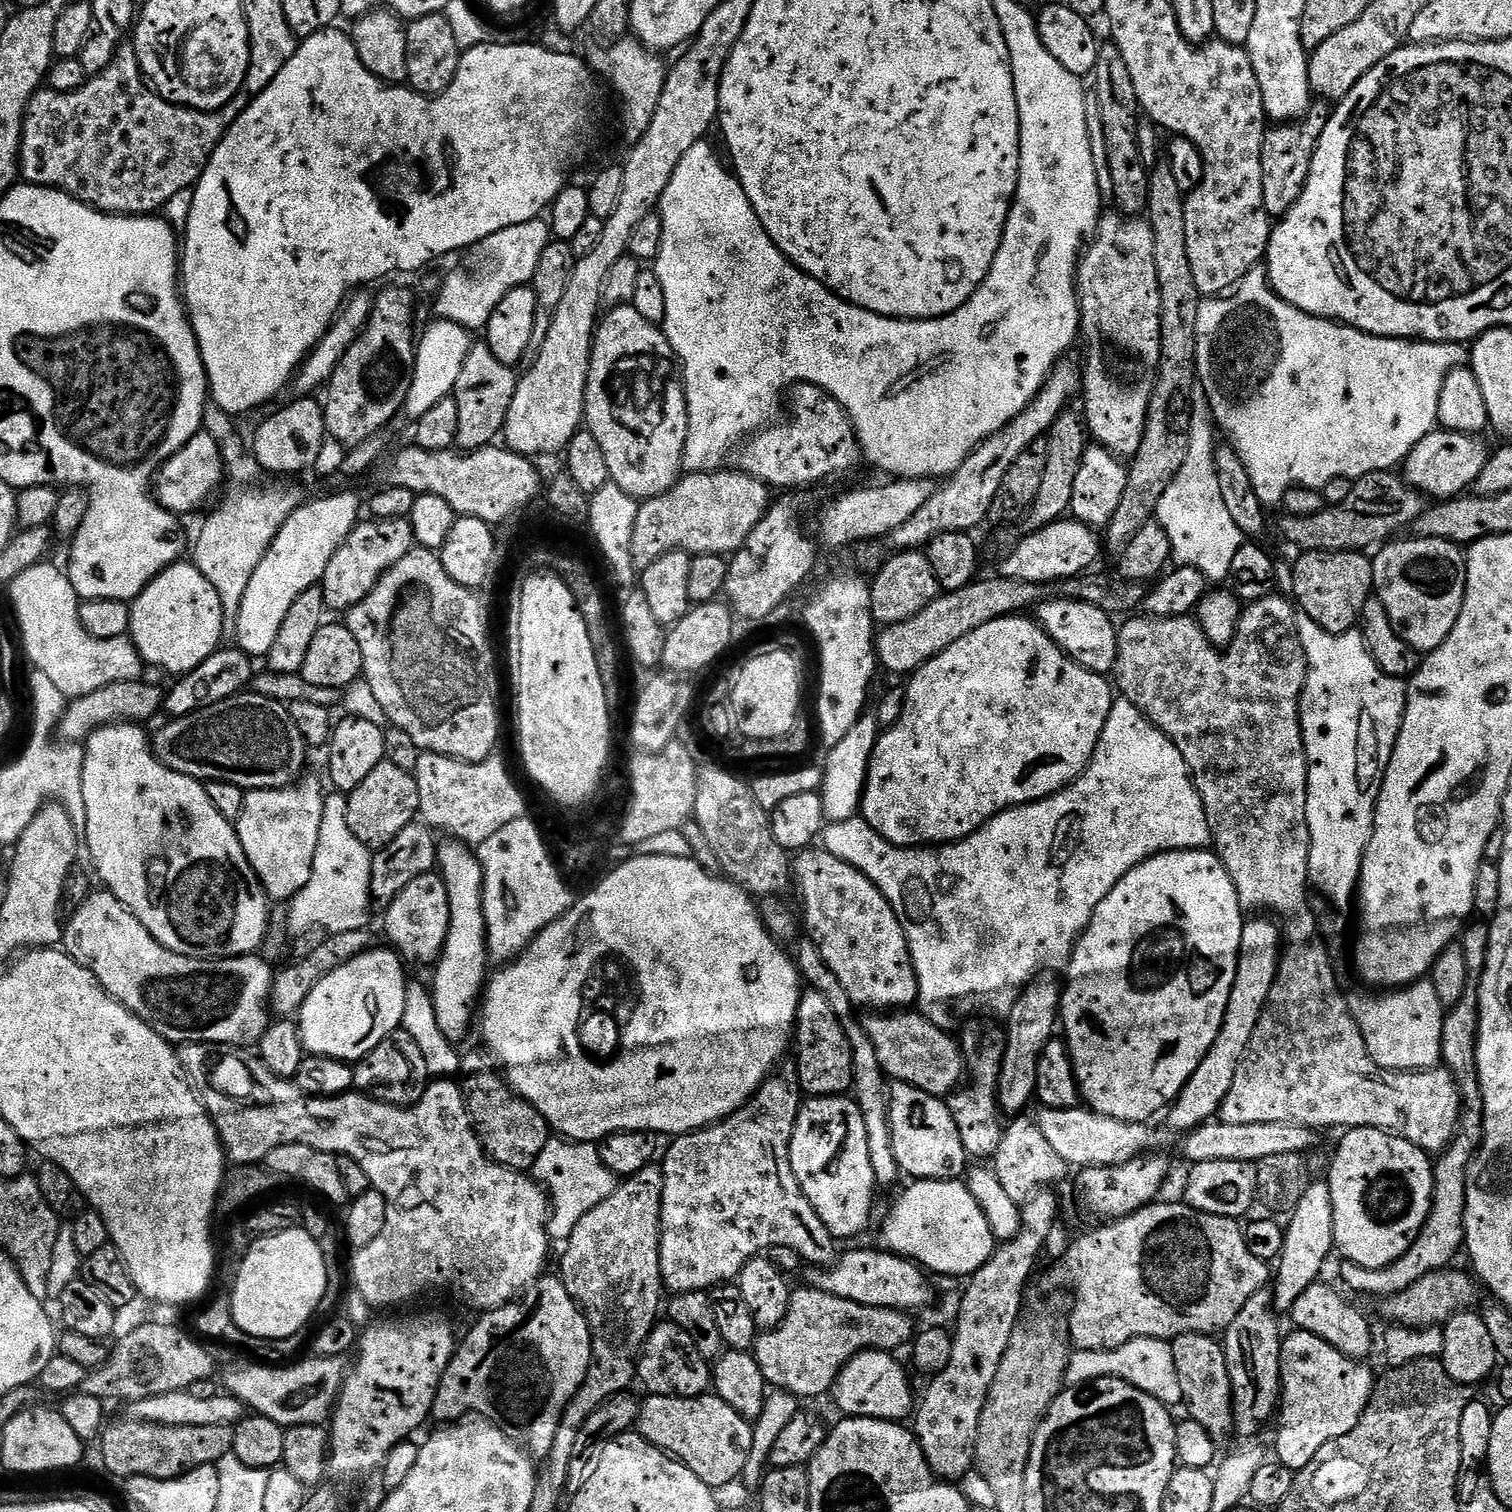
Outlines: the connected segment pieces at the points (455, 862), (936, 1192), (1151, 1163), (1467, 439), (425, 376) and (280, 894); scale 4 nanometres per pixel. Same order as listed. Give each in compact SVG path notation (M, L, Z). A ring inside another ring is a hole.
M459 842L444 843L438 848L438 872L444 877L444 885L450 898L450 930L446 934L440 959L434 965L436 973L432 976L432 982L430 981L430 991L442 1034L450 1041L460 1042L471 1022L473 1025L474 1009L481 999L482 989L490 972L488 938L481 900L484 896L484 871L477 853L469 845Z
M917 1180L896 1200L892 1213L884 1220L884 1244L887 1251L905 1260L911 1260L929 1273L941 1272L944 1276L971 1278L996 1252L998 1241L982 1206L975 1201L967 1183L960 1180Z
M1145 1155L1109 1168L1086 1168L1080 1175L1080 1204L1088 1212L1101 1216L1101 1221L1121 1220L1153 1203L1168 1176L1168 1160L1164 1156Z
M1433 430L1410 450L1402 465L1402 475L1417 492L1439 502L1459 497L1467 493L1475 485L1478 474L1482 474L1482 466L1486 466L1490 448L1475 435L1467 432L1450 432Z
M435 319L419 337L416 348L415 370L412 375L410 390L407 391L403 415L410 422L420 420L423 414L435 403L447 399L456 389L458 375L462 370L462 363L469 354L474 343L471 331L449 320Z
M301 775L296 783L286 788L249 791L244 798L240 819L235 821L242 850L269 901L291 901L303 890L312 873L326 792L320 789L318 777L308 775Z

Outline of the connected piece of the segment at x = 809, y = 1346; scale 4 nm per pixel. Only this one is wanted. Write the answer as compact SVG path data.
M811 1286L796 1288L790 1298L790 1306L786 1318L776 1328L764 1330L756 1337L754 1355L760 1373L773 1389L788 1392L791 1396L824 1396L833 1391L835 1382L840 1377L844 1365L850 1363L859 1352L895 1353L909 1343L914 1336L912 1316L898 1308L875 1308L862 1306L858 1302L850 1302L846 1298L838 1298L829 1292L823 1292Z

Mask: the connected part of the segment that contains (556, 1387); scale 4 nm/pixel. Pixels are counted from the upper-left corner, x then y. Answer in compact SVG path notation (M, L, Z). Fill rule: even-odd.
M556 1274L541 1276L512 1303L494 1308L479 1318L481 1320L469 1330L468 1337L465 1340L463 1337L452 1353L452 1361L440 1379L432 1416L464 1418L467 1412L473 1412L473 1417L498 1426L498 1430L524 1449L533 1461L544 1462L554 1444L560 1419L582 1386L592 1361L592 1331L588 1320Z

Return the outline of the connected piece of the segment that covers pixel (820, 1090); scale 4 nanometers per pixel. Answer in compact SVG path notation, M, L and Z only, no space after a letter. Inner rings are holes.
M808 990L801 995L796 1015L794 1052L795 1048L794 1067L800 1078L800 1091L805 1097L843 1096L853 1087L850 1042L846 1042L842 1022L838 1022L834 1009L827 1004L826 998L822 998L822 994Z

